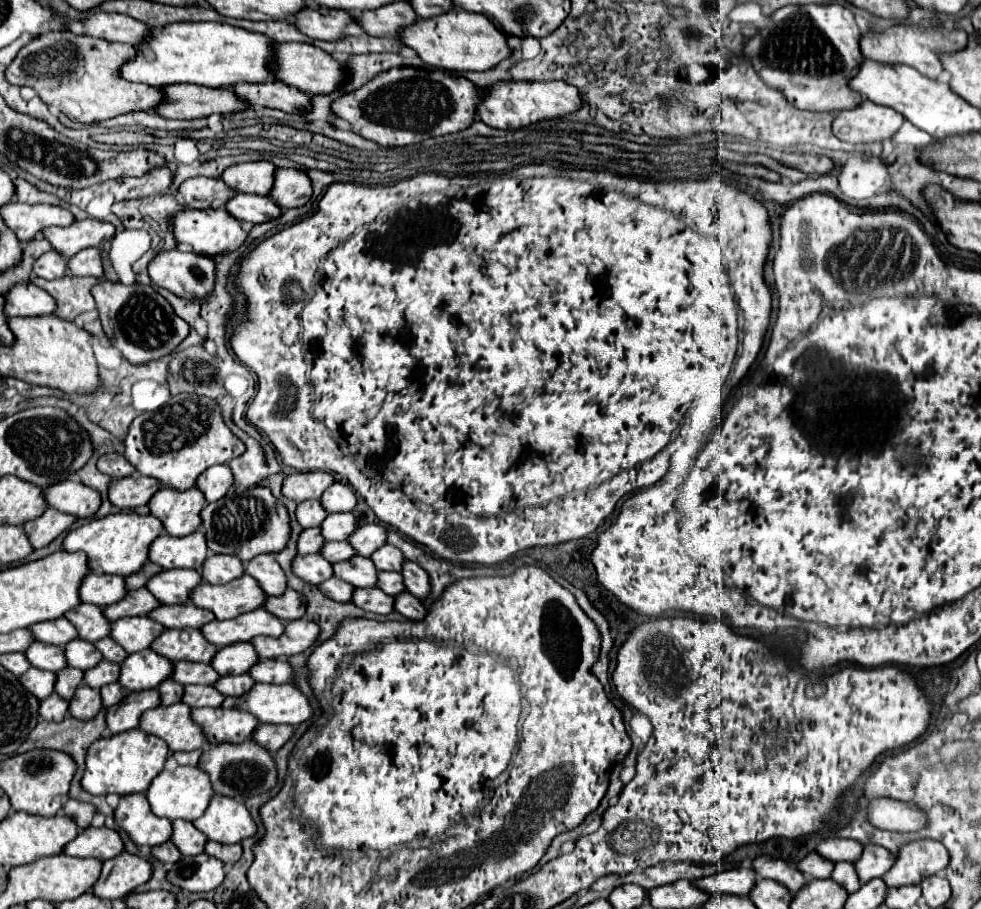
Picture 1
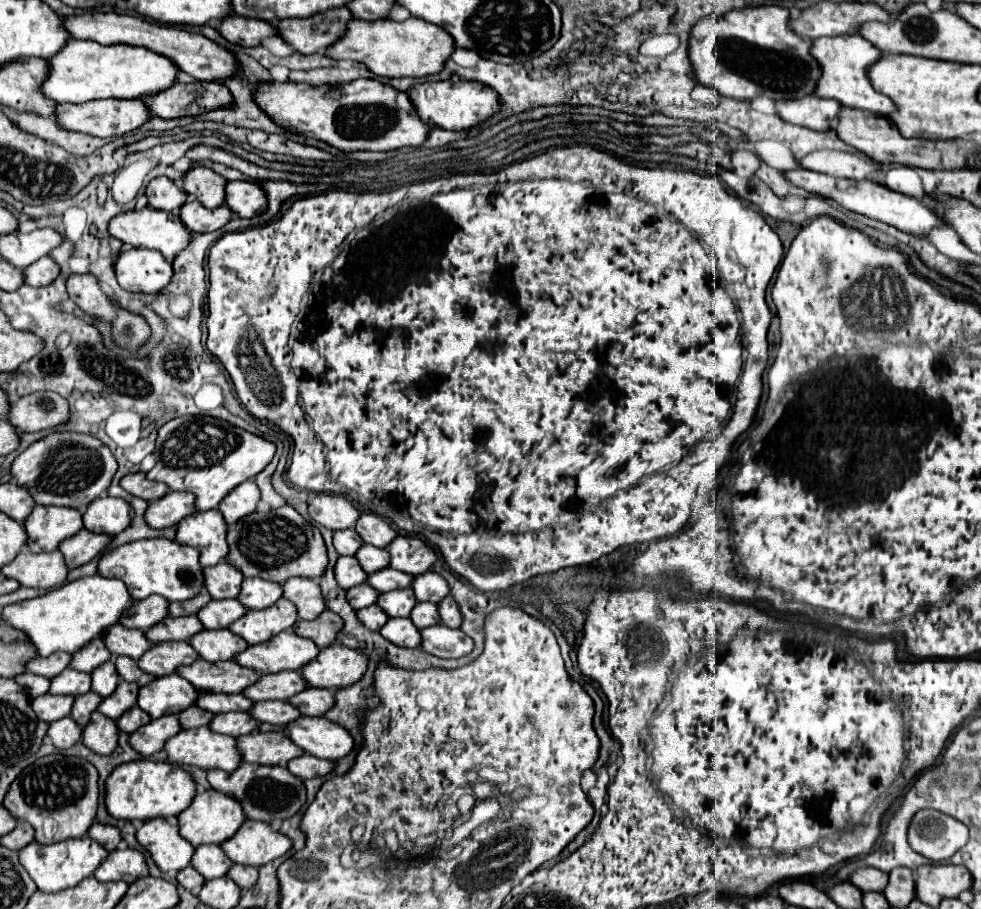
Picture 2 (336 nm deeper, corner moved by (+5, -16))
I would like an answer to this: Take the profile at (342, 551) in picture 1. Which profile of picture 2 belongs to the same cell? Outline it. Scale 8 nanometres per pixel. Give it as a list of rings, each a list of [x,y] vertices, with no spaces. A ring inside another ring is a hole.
[[[386,566],[386,568],[378,570],[378,572],[368,574],[366,582],[378,592],[390,592],[390,590],[396,590],[396,588],[408,588],[412,584],[412,576]]]

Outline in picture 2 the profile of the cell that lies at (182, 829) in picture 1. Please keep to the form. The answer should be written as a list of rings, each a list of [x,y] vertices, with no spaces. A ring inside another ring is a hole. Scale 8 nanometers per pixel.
[[[202,844],[202,848],[196,848],[194,850],[194,856],[190,860],[190,866],[194,866],[194,870],[200,876],[204,876],[206,880],[210,880],[210,878],[224,876],[228,872],[228,868],[232,866],[232,862],[220,850],[220,846]]]

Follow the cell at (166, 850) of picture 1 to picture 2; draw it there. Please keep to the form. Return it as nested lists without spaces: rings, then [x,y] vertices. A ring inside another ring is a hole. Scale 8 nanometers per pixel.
[[[186,866],[182,872],[178,872],[176,880],[178,880],[186,890],[190,890],[190,892],[196,892],[196,890],[202,888],[202,884],[204,884],[204,878],[202,878],[192,866]]]

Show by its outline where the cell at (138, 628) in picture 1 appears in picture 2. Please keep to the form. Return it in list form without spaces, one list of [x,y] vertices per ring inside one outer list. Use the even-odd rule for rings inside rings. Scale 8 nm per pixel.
[[[162,642],[152,644],[152,648],[138,660],[138,666],[152,676],[166,676],[176,672],[182,664],[192,664],[196,658],[198,654],[188,642]]]

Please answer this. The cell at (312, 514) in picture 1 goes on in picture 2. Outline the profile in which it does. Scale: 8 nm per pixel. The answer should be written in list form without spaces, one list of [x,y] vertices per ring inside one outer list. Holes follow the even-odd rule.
[[[346,528],[346,530],[338,530],[332,536],[332,544],[336,548],[338,554],[342,556],[354,556],[354,552],[362,546],[360,536],[356,534],[354,528]]]

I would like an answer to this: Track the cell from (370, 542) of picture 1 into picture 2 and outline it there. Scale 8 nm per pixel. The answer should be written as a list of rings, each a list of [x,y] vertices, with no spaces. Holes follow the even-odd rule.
[[[396,536],[386,546],[386,552],[390,552],[390,568],[402,570],[412,576],[430,570],[436,560],[432,548],[424,544],[418,536]]]

